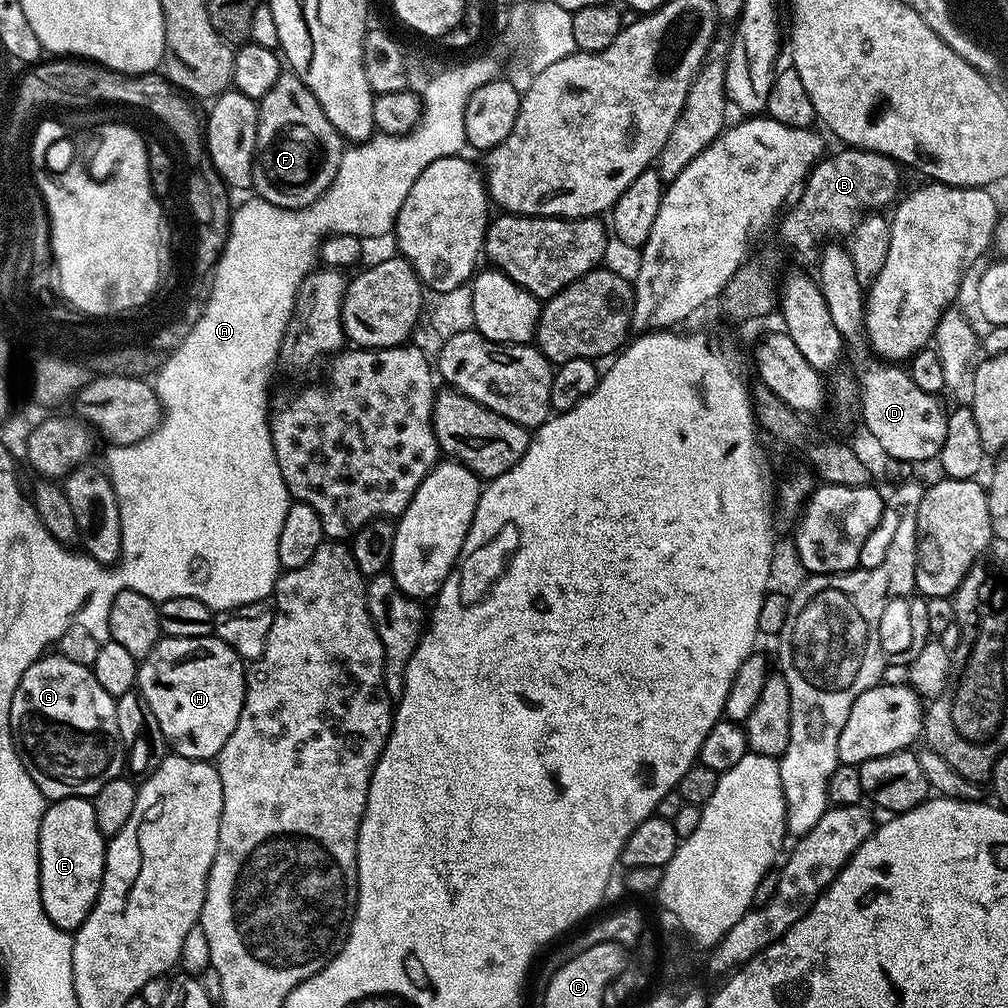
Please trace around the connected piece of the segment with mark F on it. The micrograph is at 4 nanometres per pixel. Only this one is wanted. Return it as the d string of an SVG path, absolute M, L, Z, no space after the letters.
M291 70L281 71L280 77L258 101L260 117L256 135L256 160L252 164L252 188L261 200L283 208L305 208L313 204L334 182L340 169L346 141L322 110L318 98Z

